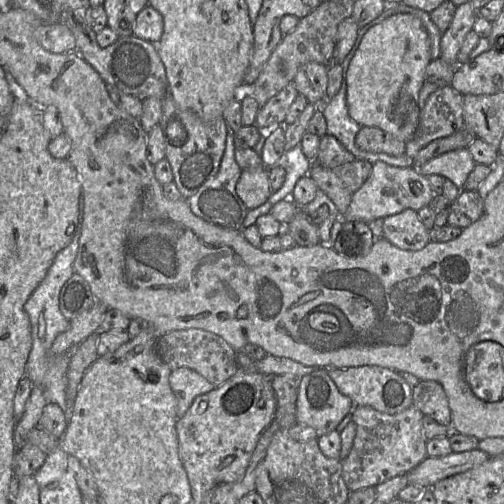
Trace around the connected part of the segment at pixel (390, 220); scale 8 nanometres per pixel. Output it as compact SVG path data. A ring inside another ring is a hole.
M406 209L387 216L382 223L383 237L399 249L418 251L430 241L430 230L424 226L415 210Z

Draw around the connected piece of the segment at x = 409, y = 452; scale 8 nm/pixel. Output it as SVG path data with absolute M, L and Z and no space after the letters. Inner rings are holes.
M354 406L351 421L356 425L356 434L351 451L341 461L342 478L348 490L354 492L381 484L418 466L427 457L423 418L415 407L387 414L369 406Z

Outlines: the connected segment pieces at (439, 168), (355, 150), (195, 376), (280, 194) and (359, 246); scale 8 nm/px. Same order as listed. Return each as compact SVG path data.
M461 148L439 155L418 169L424 176L440 175L453 182L459 190L465 190L465 182L475 165L468 148Z
M344 74L344 77L342 75L342 85L339 92L334 97L328 99L321 104L321 111L327 123L327 135L335 137L349 152L351 152L355 156L356 160L367 160L372 164L378 161L382 161L388 165L395 167L412 167L413 158L410 158L405 154L401 156L391 156L385 153L372 153L363 151L356 146L355 137L359 130L362 128L362 126L355 122L348 113L346 103L347 86L345 81L345 75L346 74Z
M190 368L172 370L169 384L176 397L177 420L185 415L194 399L212 391L216 386Z
M300 143L291 150L286 151L282 156L281 166L285 169L285 180L283 185L276 192L272 192L268 200L261 206L249 210L242 223L243 229L255 225L258 217L269 214L275 204L282 200L289 199L297 181L308 175L312 162L304 155Z
M342 220L340 232L328 245L344 257L357 257L367 254L375 240L366 222Z

